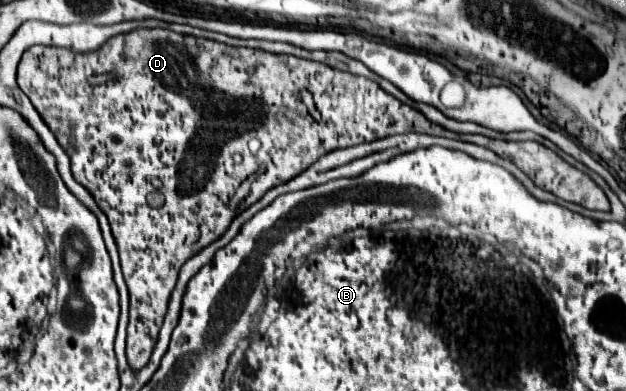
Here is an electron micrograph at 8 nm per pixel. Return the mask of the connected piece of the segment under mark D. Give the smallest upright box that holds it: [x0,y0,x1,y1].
[18,29,610,371]

